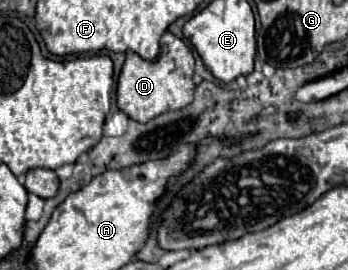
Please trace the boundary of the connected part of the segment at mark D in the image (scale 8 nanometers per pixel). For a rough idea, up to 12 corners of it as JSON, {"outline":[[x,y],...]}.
{"outline":[[171,32],[151,62],[129,52],[119,110],[137,122],[185,108],[191,50]]}

